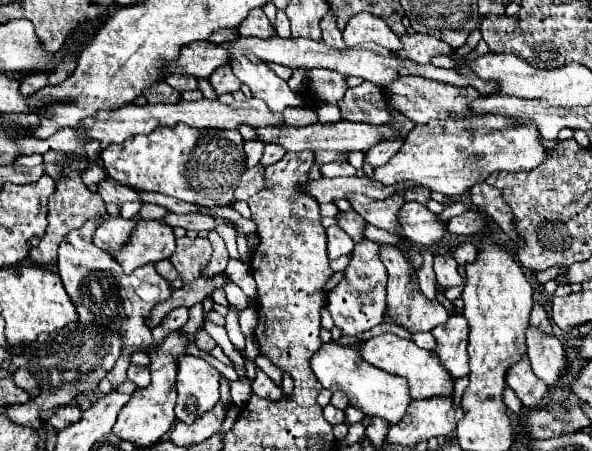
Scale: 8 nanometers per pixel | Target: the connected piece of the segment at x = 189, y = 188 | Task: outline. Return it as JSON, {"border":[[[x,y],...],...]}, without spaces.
{"border":[[[178,125],[174,129],[158,127],[150,135],[136,135],[120,145],[110,145],[102,151],[102,163],[108,177],[136,191],[156,191],[200,207],[222,207],[234,203],[234,191],[246,171],[246,153],[244,139],[238,131],[200,131],[196,127]]]}

